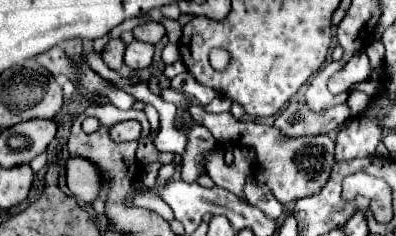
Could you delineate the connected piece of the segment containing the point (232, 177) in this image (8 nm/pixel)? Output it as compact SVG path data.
M237 145L233 148L235 158L233 164L227 166L224 154L225 150L223 148L219 148L215 152L209 152L207 154L205 170L207 170L207 174L213 178L213 182L219 188L235 192L235 196L239 196L241 200L245 200L245 196L243 196L243 184L247 180L251 166L256 161L256 155L253 150Z

